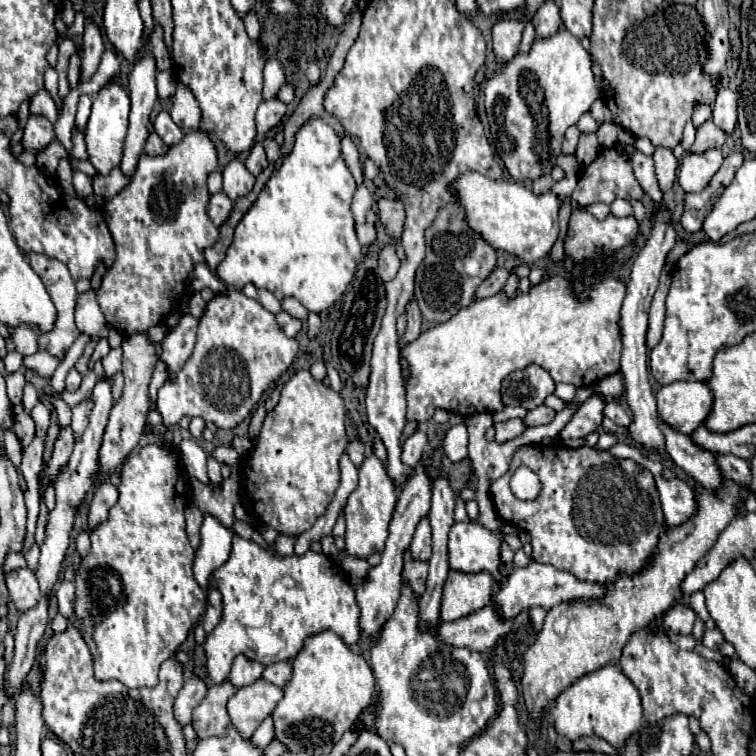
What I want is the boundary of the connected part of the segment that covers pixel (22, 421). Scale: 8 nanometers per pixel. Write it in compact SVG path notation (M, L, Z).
M16 404L16 406L14 406L14 422L16 422L16 426L14 426L16 436L18 436L18 440L20 440L20 446L24 448L24 446L28 446L28 444L32 442L32 438L34 438L34 422L32 422L32 416L24 412L22 404Z

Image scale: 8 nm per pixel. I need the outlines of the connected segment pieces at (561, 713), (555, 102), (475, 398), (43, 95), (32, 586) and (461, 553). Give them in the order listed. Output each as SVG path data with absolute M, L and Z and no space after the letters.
M606 664L604 668L584 674L580 680L574 680L558 696L556 706L552 708L552 718L554 718L554 728L560 736L566 736L570 740L582 736L598 736L610 742L618 750L628 742L630 736L634 736L640 730L644 720L636 686L614 664Z
M560 28L550 38L534 40L530 52L518 52L512 60L504 62L494 76L484 82L484 106L490 122L490 134L494 138L494 146L508 168L510 176L516 182L538 180L556 166L556 158L560 154L560 144L568 126L576 124L584 112L592 108L592 102L600 98L596 80L592 74L592 60L588 52L580 46L580 40L572 36L566 28Z
M552 276L530 288L528 294L518 292L518 298L506 298L504 292L498 292L496 296L476 300L452 316L452 320L428 328L414 342L402 346L400 358L410 366L410 378L406 380L406 420L426 422L438 408L462 416L498 412L504 408L500 400L500 382L512 370L526 368L528 364L538 364L550 372L554 382L570 382L576 388L582 388L582 384L592 386L596 380L616 374L620 370L618 320L624 296L626 286L616 278L602 278L594 286L586 288L584 294L576 296L566 278Z
M40 90L32 96L30 100L30 114L34 116L46 116L52 124L58 120L58 110L54 100L50 98L50 94L46 90Z
M20 568L20 570L8 572L6 586L8 586L11 600L20 612L26 612L28 608L38 604L40 586L38 586L36 574L30 568Z
M456 522L448 534L448 562L452 570L488 570L500 580L500 540L476 522Z

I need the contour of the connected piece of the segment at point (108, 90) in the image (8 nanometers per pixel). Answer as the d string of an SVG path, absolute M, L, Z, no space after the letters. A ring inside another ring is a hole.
M114 80L104 84L98 90L98 94L94 96L92 112L90 112L90 118L88 118L88 124L86 124L86 132L84 132L84 140L86 140L88 160L92 162L92 166L96 168L98 174L106 176L114 168L120 166L124 138L126 138L126 130L128 130L128 112L130 112L130 98L122 90L122 86L116 84Z

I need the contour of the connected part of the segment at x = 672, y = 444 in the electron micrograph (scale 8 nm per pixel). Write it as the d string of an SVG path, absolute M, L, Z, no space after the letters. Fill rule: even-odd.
M660 422L660 428L666 436L666 452L670 454L674 464L682 468L688 476L692 476L702 488L718 490L722 486L724 474L720 472L720 468L716 468L716 456L698 448L690 440L690 436L672 430L664 422Z

